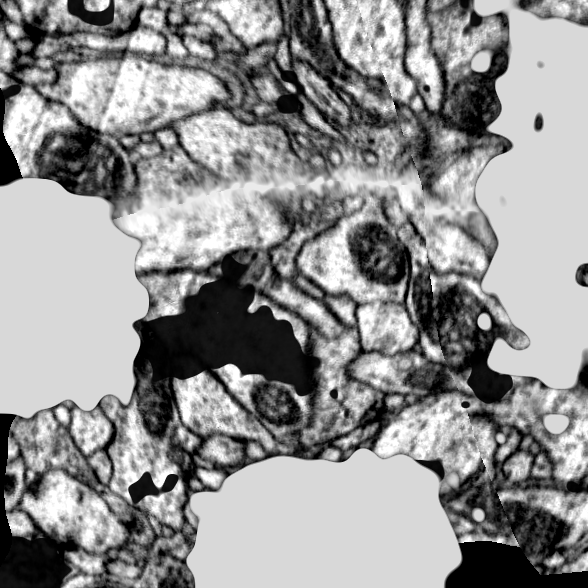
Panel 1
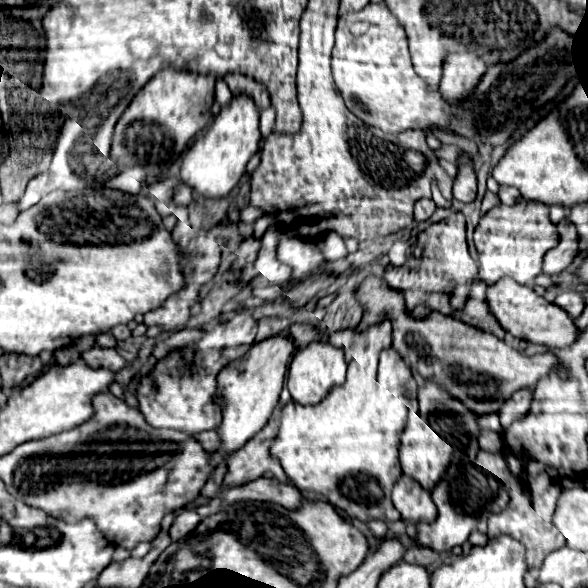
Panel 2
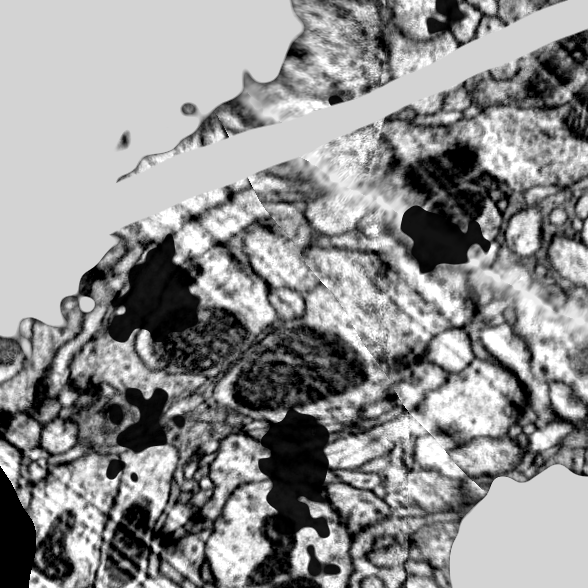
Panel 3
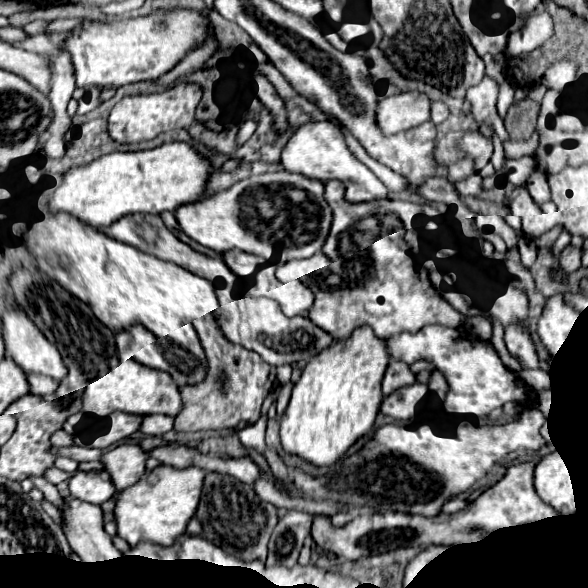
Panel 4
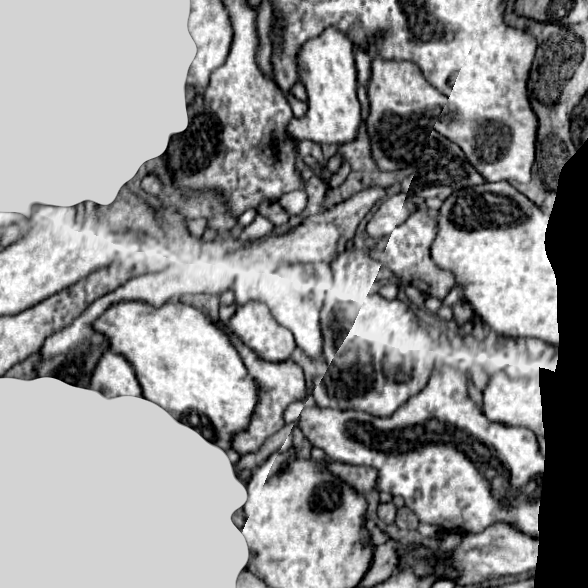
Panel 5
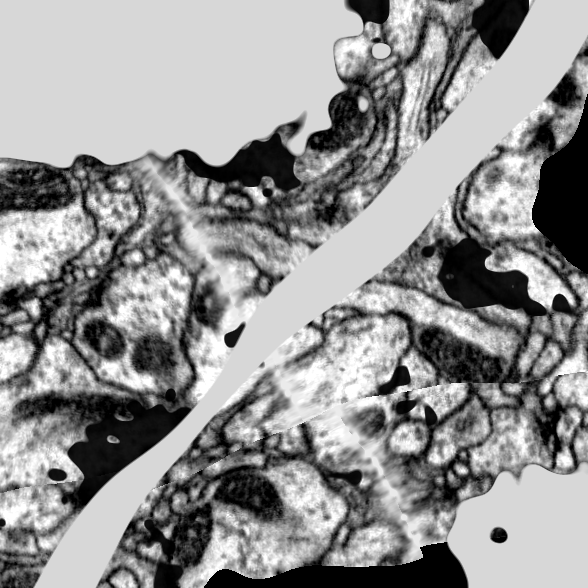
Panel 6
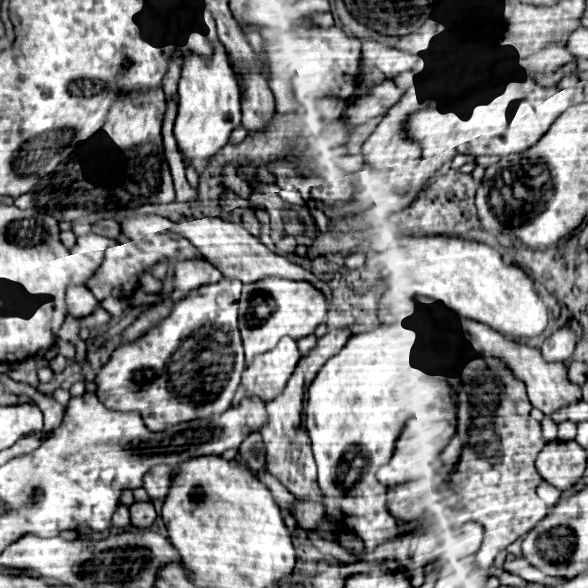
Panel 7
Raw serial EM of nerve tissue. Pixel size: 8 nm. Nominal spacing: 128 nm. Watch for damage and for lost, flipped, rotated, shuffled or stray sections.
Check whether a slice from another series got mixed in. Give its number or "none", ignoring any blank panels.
3

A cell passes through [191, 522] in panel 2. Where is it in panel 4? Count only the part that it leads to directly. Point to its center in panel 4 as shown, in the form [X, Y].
[406, 402]

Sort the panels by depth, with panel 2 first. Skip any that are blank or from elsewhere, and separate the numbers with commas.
2, 6, 5, 7, 1, 4

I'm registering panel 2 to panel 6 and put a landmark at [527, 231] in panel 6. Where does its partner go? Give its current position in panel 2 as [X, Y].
[524, 259]

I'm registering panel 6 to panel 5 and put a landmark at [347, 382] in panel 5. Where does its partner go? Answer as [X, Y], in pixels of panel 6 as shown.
[157, 360]

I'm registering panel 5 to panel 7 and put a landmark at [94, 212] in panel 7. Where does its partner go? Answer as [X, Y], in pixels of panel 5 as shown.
[421, 191]

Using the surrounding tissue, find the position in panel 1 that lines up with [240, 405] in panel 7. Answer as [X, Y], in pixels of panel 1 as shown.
[411, 359]

